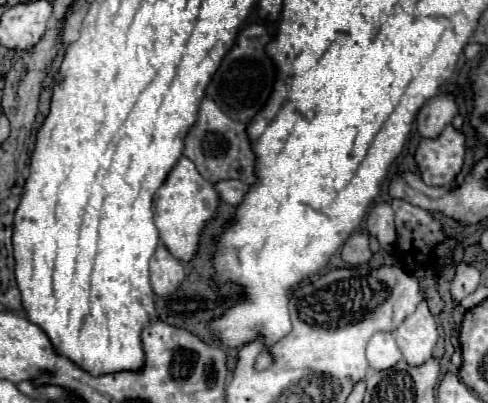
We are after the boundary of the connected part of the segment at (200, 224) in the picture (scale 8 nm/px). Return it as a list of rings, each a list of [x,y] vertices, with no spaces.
[[[182,157],[176,167],[170,171],[164,185],[154,195],[156,205],[156,227],[160,231],[160,241],[176,259],[188,263],[196,257],[200,247],[200,235],[206,229],[208,221],[216,217],[218,205],[220,205],[220,193],[212,183],[208,183],[194,167],[194,163],[186,157]]]

